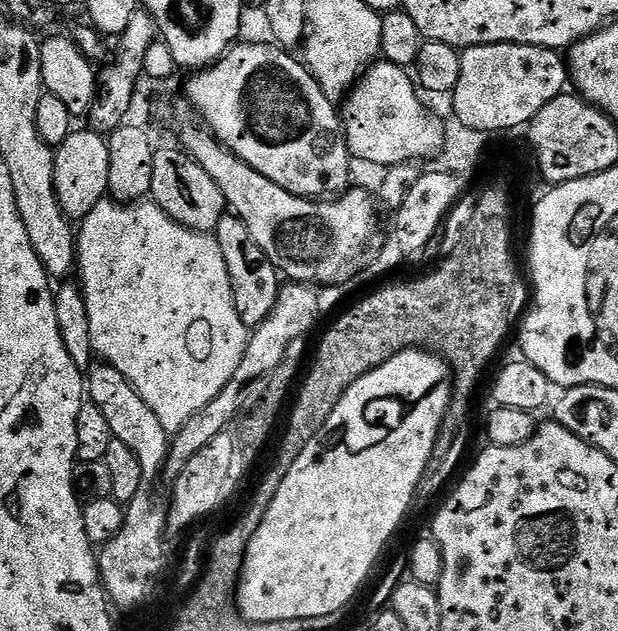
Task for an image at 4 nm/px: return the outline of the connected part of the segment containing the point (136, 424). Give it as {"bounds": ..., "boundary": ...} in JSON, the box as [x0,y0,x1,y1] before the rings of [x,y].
{"bounds":[86,364,170,483],"boundary":[[[96,364],[86,374],[86,398],[100,409],[110,424],[113,439],[130,452],[140,465],[140,477],[145,483],[159,479],[164,473],[164,461],[168,455],[170,431],[162,428],[162,420],[150,412],[150,404],[138,396],[135,388],[128,383],[126,376],[107,364]]]}

